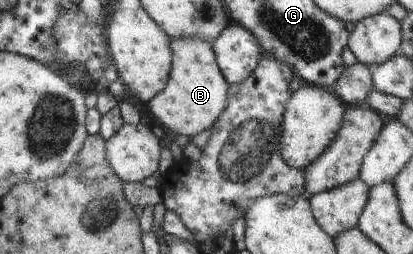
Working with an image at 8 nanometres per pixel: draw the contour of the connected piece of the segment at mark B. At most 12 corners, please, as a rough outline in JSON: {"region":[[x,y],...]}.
{"region":[[170,41],[165,88],[149,102],[167,130],[193,138],[227,108],[212,44]]}

